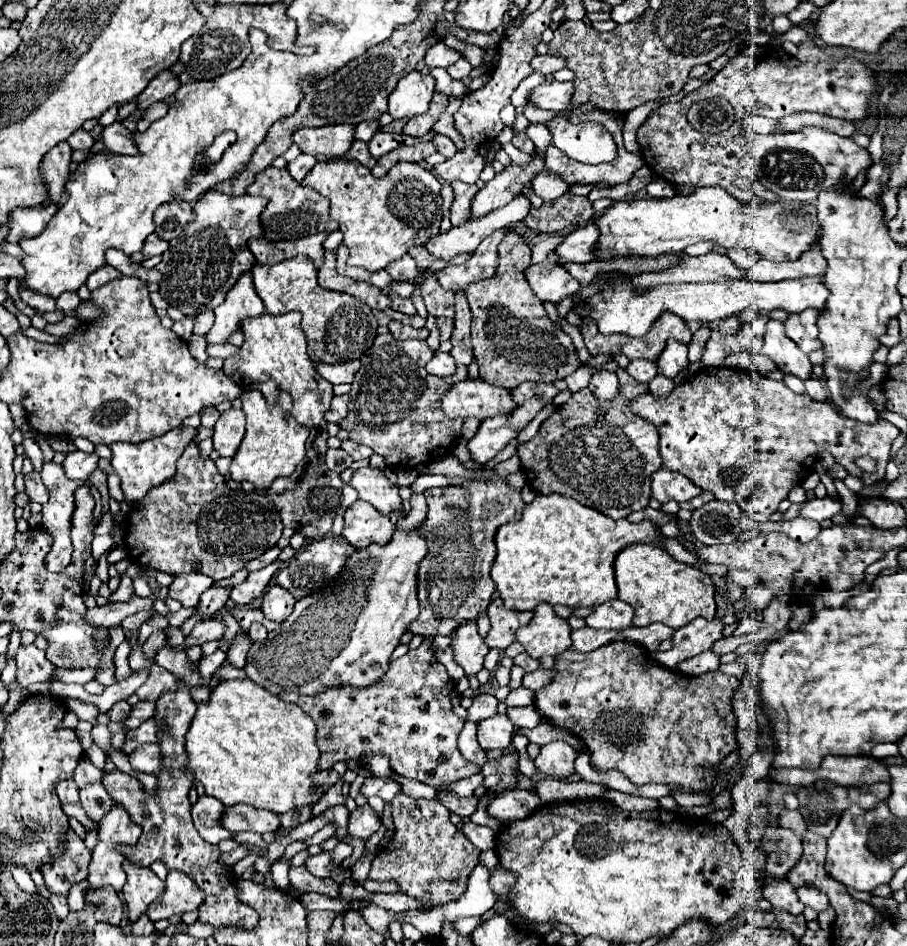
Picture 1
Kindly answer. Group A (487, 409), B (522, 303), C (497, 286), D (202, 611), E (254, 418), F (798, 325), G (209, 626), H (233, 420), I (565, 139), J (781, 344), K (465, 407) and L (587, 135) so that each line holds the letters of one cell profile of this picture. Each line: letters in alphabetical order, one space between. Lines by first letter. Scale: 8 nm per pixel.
A K
B C
D
E
F
G
H
I L
J

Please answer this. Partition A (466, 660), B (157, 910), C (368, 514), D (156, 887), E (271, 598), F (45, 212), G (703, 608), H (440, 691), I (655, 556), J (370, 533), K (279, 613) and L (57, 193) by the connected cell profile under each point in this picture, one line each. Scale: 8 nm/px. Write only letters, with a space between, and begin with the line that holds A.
A
B
C J
D
E K
F
G I
H
L

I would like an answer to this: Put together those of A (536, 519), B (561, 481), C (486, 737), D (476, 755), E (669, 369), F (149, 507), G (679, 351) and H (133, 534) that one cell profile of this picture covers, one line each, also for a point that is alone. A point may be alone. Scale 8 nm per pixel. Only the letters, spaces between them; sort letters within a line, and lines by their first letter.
A
B
C
D
E G
F H

